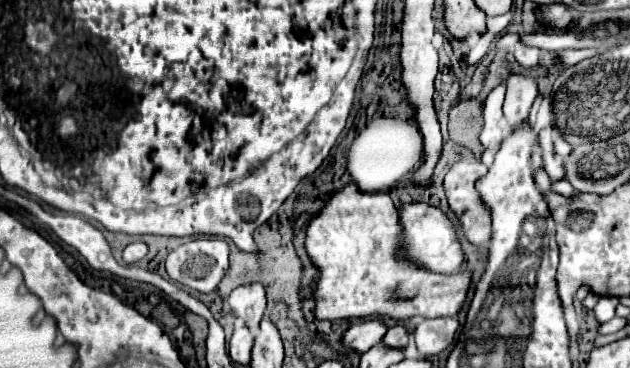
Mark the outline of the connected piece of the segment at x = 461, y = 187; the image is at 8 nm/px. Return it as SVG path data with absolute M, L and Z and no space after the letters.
M456 161L444 179L448 205L454 203L454 215L462 223L468 243L482 247L490 239L490 212L480 205L474 181L482 177L488 167L482 161Z

